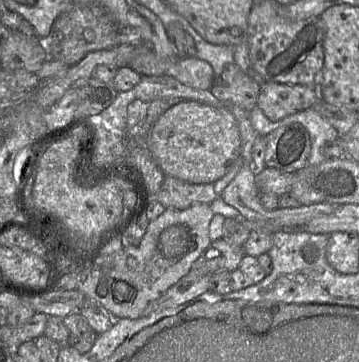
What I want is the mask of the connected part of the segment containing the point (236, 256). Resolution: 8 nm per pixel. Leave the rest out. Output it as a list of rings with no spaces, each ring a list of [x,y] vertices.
[[[223,238],[212,241],[192,264],[191,269],[198,273],[212,275],[219,270],[233,271],[245,256],[243,247],[230,245]]]

